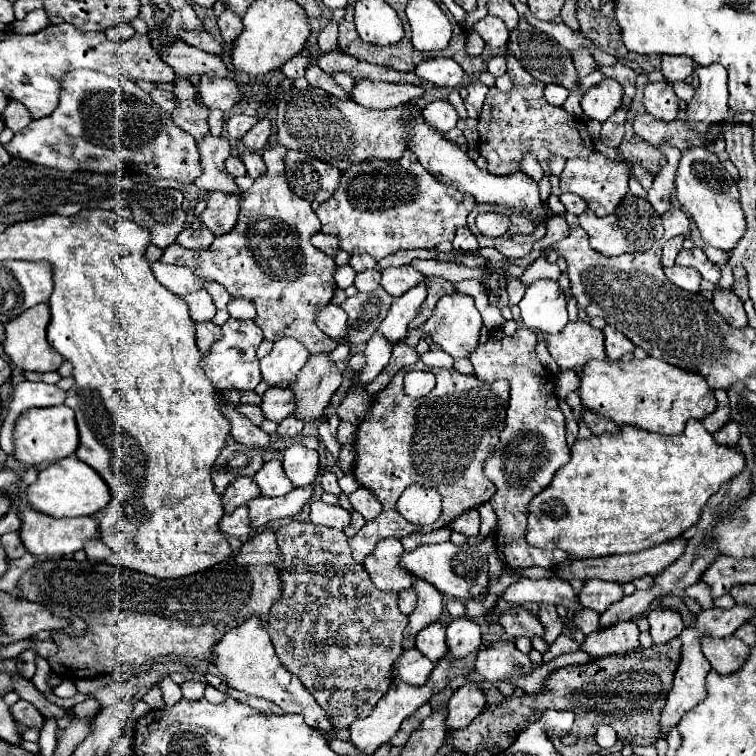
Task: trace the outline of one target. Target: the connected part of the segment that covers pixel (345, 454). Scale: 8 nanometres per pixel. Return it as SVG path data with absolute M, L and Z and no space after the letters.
M342 446L340 468L344 470L344 474L352 474L352 466L354 466L354 450L352 446Z

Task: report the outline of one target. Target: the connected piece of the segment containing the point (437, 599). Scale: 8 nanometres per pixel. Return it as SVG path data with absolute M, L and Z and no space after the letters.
M414 578L414 588L416 588L416 594L418 594L418 606L408 616L410 622L404 630L404 642L402 642L404 648L414 648L416 634L424 626L440 620L442 610L444 610L444 596L440 592L436 592L436 588L432 588L432 584L428 584L426 580Z

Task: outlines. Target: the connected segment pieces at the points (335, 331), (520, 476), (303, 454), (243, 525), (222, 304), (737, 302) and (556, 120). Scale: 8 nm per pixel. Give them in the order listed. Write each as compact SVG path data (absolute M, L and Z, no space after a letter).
M326 304L316 312L316 324L332 340L340 340L346 334L346 312L338 304Z
M519 327L512 336L496 330L486 344L478 346L474 358L470 358L478 380L510 380L510 406L506 414L506 426L500 432L500 442L494 446L484 464L486 478L496 486L496 494L490 500L498 516L496 548L504 554L504 564L510 568L554 566L550 550L536 548L526 542L528 504L552 482L556 470L570 460L564 432L564 414L554 394L554 376L538 362L534 350L537 342L537 335L523 327Z
M292 444L284 452L284 472L294 486L312 484L318 476L318 452L308 450L302 444Z
M248 506L236 508L232 514L224 514L220 520L220 532L228 536L248 536L252 532L252 524L248 518Z
M198 276L198 280L202 280L202 284L204 284L204 288L210 292L210 296L214 298L214 304L216 304L216 308L226 308L226 304L228 304L228 300L230 300L230 296L228 296L228 290L226 288L220 288L220 284L216 284L216 282L212 282L212 280L204 280L204 278L200 278Z
M716 286L714 296L712 296L712 304L732 326L744 326L748 322L746 312L742 308L742 300L734 294L734 290L726 290L722 286Z
M506 54L508 76L512 80L512 88L508 92L490 90L478 118L480 132L480 154L488 160L488 172L492 174L514 174L520 170L520 160L524 150L532 150L544 170L544 178L540 180L540 200L546 202L550 196L550 154L560 154L564 158L586 158L594 152L594 142L586 130L586 124L574 116L570 116L564 108L552 106L544 98L544 82L532 78L520 62Z

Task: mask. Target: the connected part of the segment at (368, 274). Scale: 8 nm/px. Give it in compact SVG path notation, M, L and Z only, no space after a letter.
M376 268L358 272L356 280L354 280L354 286L358 288L358 292L372 292L372 290L376 290L380 286L380 272Z

